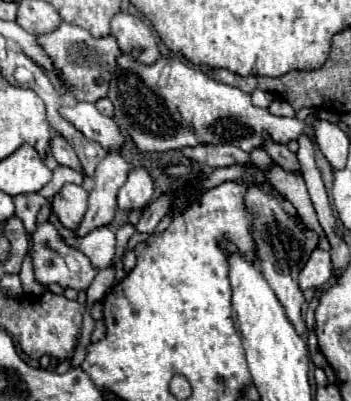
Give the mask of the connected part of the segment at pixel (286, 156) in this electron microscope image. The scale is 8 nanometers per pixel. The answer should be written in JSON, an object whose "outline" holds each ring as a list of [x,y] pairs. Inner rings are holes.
{"outline":[[[266,138],[264,150],[266,150],[266,152],[272,156],[272,160],[274,160],[280,168],[284,168],[286,172],[292,172],[292,174],[300,174],[300,172],[302,172],[296,154],[290,152],[286,146],[282,146],[282,144],[274,144],[270,138]]]}

